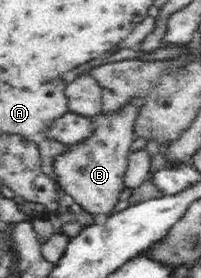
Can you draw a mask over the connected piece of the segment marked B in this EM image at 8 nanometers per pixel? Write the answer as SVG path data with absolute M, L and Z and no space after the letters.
M133 90L135 96L112 112L101 112L90 116L92 133L88 138L64 148L64 152L53 157L53 173L63 193L70 194L75 203L93 215L111 215L120 201L119 193L124 189L124 175L128 168L131 143L137 138L136 121L145 105L143 91Z

